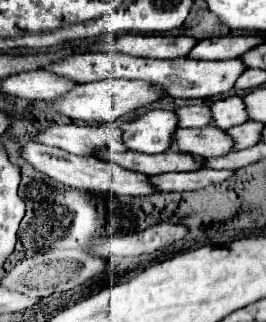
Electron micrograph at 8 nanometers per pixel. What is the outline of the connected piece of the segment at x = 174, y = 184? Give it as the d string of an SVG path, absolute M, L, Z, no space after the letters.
M192 170L192 172L174 172L148 176L148 184L158 192L182 192L182 190L200 190L214 182L222 182L232 176L230 170Z

